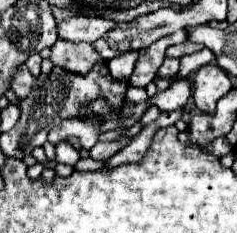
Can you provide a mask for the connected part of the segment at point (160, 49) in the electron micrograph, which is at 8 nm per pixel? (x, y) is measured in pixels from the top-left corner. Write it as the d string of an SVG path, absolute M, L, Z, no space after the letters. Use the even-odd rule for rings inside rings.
M179 29L177 33L167 35L159 41L155 41L153 45L145 47L143 51L139 51L139 61L137 61L137 65L129 77L129 83L133 87L147 87L157 77L157 71L165 59L167 47L173 43L181 43L183 35L187 35L187 29Z

